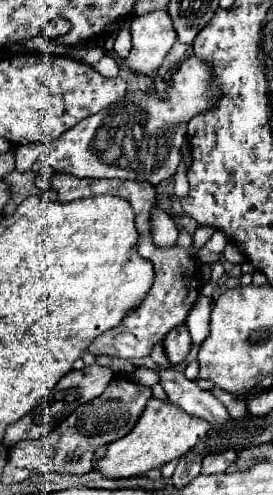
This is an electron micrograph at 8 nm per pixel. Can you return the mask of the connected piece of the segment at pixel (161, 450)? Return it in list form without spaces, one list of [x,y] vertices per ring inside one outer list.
[[[151,397],[145,413],[139,417],[137,425],[129,435],[107,445],[107,453],[95,461],[95,469],[107,479],[129,479],[147,475],[151,469],[161,469],[165,463],[179,459],[183,453],[193,449],[211,429],[211,425],[201,417],[189,417],[181,409]]]

